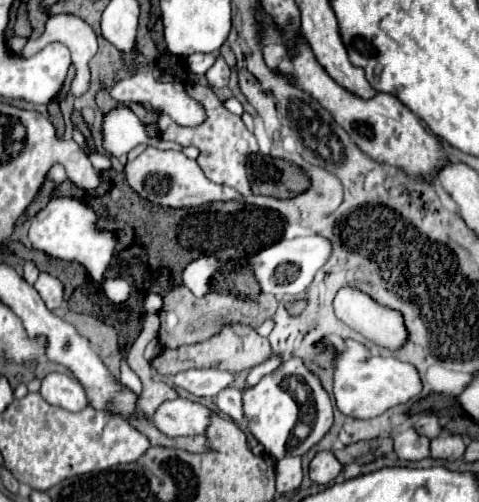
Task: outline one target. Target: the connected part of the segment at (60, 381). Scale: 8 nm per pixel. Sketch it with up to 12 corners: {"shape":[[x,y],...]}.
{"shape":[[49,373],[39,393],[67,411],[87,405],[81,383],[63,373]]}

